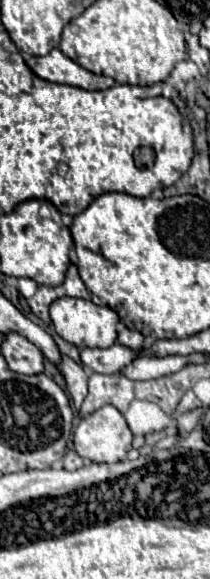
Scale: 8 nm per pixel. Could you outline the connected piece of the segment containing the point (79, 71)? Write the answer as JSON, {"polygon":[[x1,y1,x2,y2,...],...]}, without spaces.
{"polygon":[[57,48,49,52,47,56,29,56,27,66,43,80,57,82,57,84,69,84,69,86,77,86,83,90,105,90,117,84,113,78,97,76,81,68,77,62,67,58]]}

